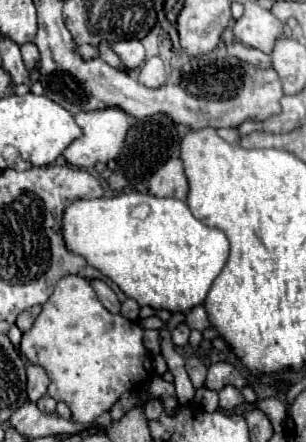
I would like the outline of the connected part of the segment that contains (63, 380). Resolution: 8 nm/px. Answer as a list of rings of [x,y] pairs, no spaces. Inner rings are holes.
[[[66,276],[56,284],[52,296],[46,302],[46,310],[42,310],[34,326],[28,332],[24,332],[20,352],[32,364],[38,364],[48,372],[48,394],[54,400],[62,400],[68,404],[72,412],[72,422],[76,424],[92,424],[100,414],[110,412],[114,402],[124,392],[136,390],[152,374],[150,354],[142,344],[142,328],[136,322],[122,318],[120,314],[108,312],[98,302],[90,282],[80,276]]]

